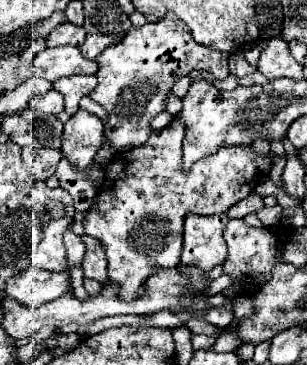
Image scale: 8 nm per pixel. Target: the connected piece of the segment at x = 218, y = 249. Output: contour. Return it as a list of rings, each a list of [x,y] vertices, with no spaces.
[[[187,214],[183,224],[183,250],[181,264],[197,266],[205,272],[223,264],[227,258],[227,244],[223,240],[223,230],[227,224],[225,214],[197,216]]]

